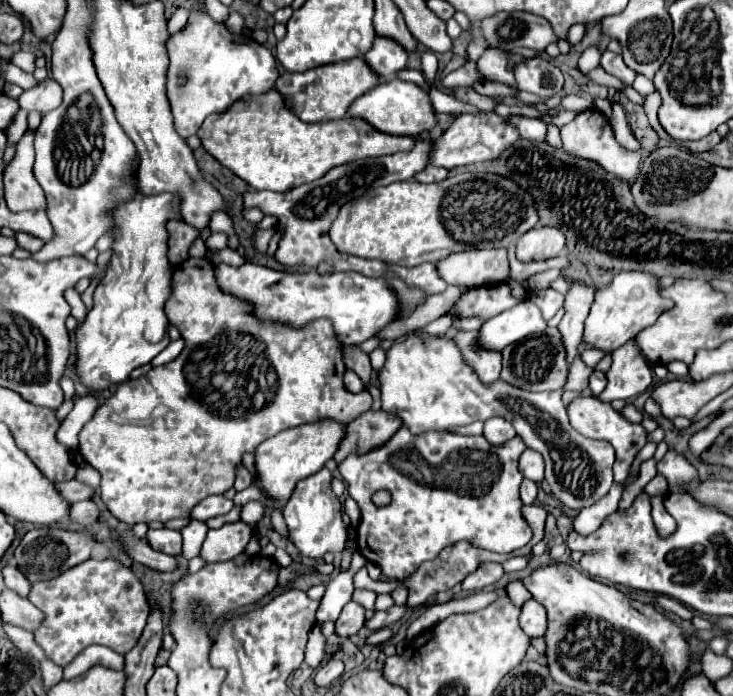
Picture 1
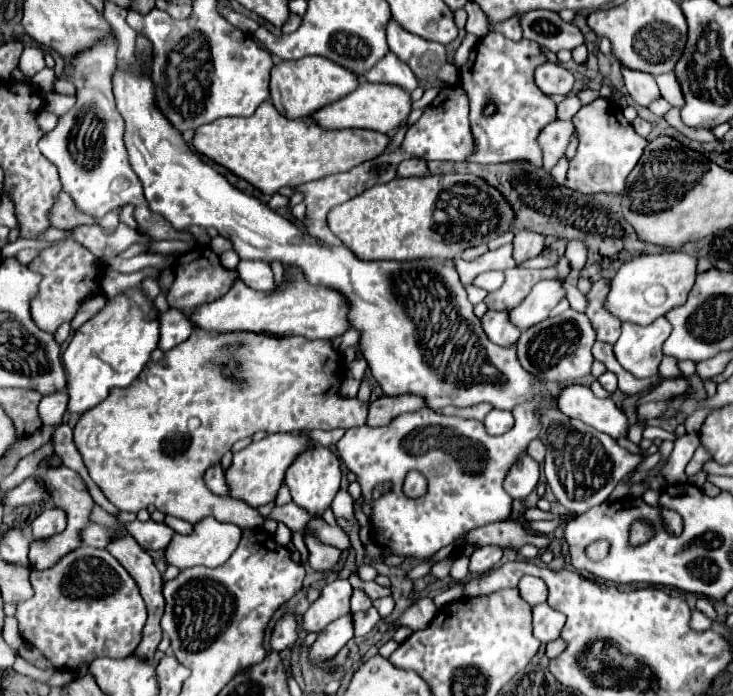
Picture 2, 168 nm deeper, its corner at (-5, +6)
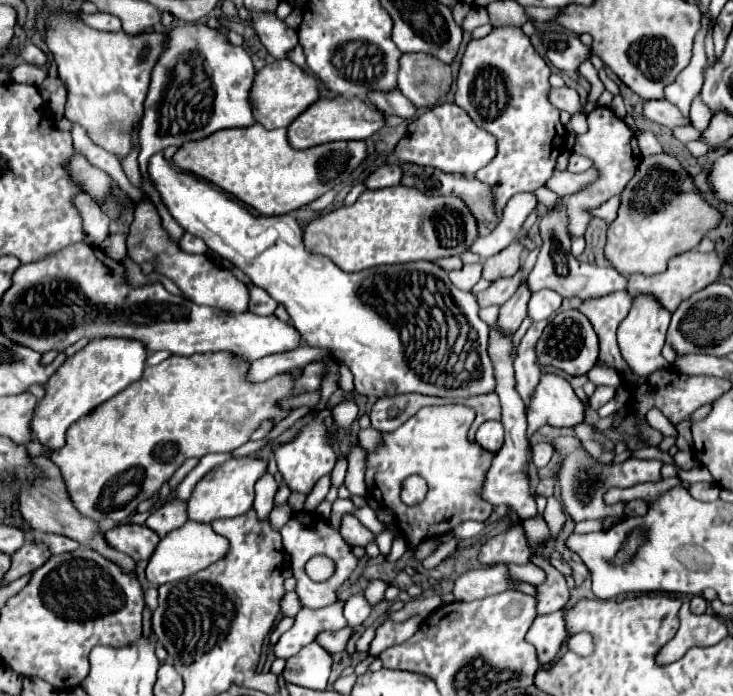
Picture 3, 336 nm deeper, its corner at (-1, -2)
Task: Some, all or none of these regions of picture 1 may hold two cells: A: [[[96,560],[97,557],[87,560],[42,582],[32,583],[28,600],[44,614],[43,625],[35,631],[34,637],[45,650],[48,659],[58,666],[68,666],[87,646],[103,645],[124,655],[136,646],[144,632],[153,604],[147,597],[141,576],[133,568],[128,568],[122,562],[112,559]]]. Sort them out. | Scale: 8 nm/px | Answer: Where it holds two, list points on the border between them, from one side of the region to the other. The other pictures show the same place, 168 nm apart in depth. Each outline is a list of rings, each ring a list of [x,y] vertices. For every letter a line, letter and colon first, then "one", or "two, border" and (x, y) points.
A: one

